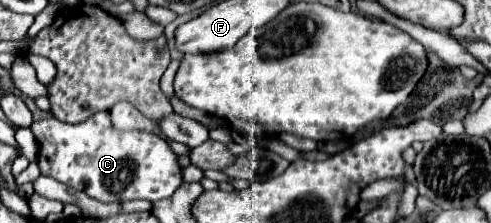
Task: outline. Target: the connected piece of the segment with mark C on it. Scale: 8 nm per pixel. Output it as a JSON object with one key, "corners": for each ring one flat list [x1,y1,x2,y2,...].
{"corners":[[99,111,75,125,49,117,33,121,31,129,39,145,37,165,41,175,85,191,101,203,121,203,121,199,159,201,171,197,183,183,179,159,165,139,147,131,119,131,113,127,109,111]]}

